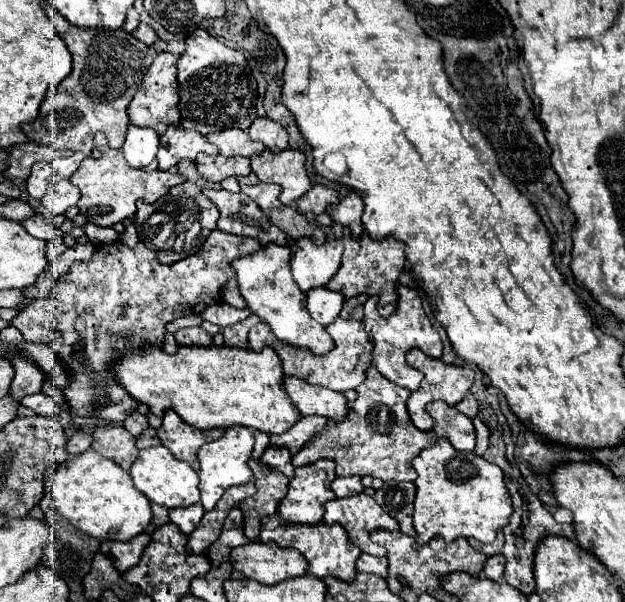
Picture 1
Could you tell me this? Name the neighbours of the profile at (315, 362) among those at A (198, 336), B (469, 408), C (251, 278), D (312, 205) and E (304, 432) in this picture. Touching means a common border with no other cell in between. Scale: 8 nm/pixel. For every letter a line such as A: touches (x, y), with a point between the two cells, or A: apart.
A: apart
B: apart
C: touches (308, 350)
D: apart
E: apart

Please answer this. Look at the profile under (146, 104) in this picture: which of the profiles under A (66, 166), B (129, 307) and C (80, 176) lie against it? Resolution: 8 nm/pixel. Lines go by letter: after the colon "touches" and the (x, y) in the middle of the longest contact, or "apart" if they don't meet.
A: apart
B: apart
C: apart

